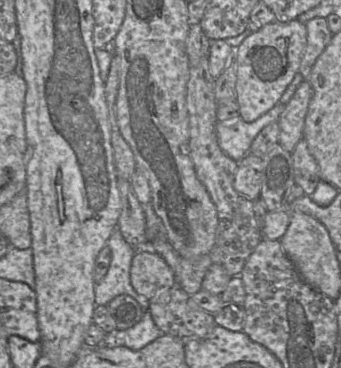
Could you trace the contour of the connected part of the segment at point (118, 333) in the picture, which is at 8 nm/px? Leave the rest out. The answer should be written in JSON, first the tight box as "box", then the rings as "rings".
{"box":[110,312,164,351],"rings":[[[145,312],[142,319],[133,327],[126,330],[116,330],[110,333],[112,345],[125,346],[138,351],[164,335],[155,325],[149,312]]]}

